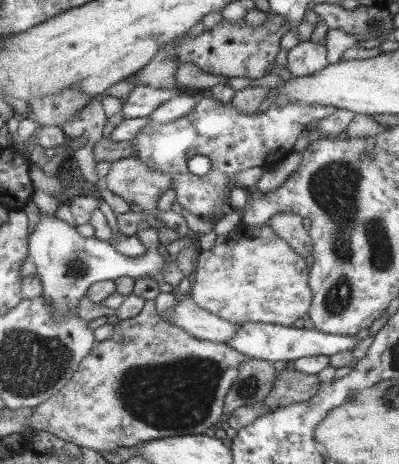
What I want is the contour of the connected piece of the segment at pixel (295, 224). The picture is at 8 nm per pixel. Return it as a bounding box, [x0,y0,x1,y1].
[266,210,311,259]

